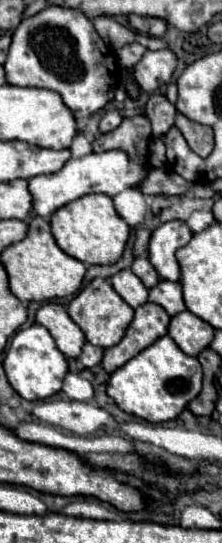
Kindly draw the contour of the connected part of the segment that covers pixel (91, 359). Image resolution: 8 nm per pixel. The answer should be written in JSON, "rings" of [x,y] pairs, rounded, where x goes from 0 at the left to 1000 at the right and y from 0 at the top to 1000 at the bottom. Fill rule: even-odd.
{"rings":[[[387,630],[387,634],[378,634],[378,641],[369,641],[369,652],[360,652],[360,667],[369,667],[387,678],[441,674],[441,670],[450,670],[450,663],[459,663],[459,652],[468,652],[468,645],[459,645],[459,641],[441,641],[441,637],[423,637],[423,634]]]}

